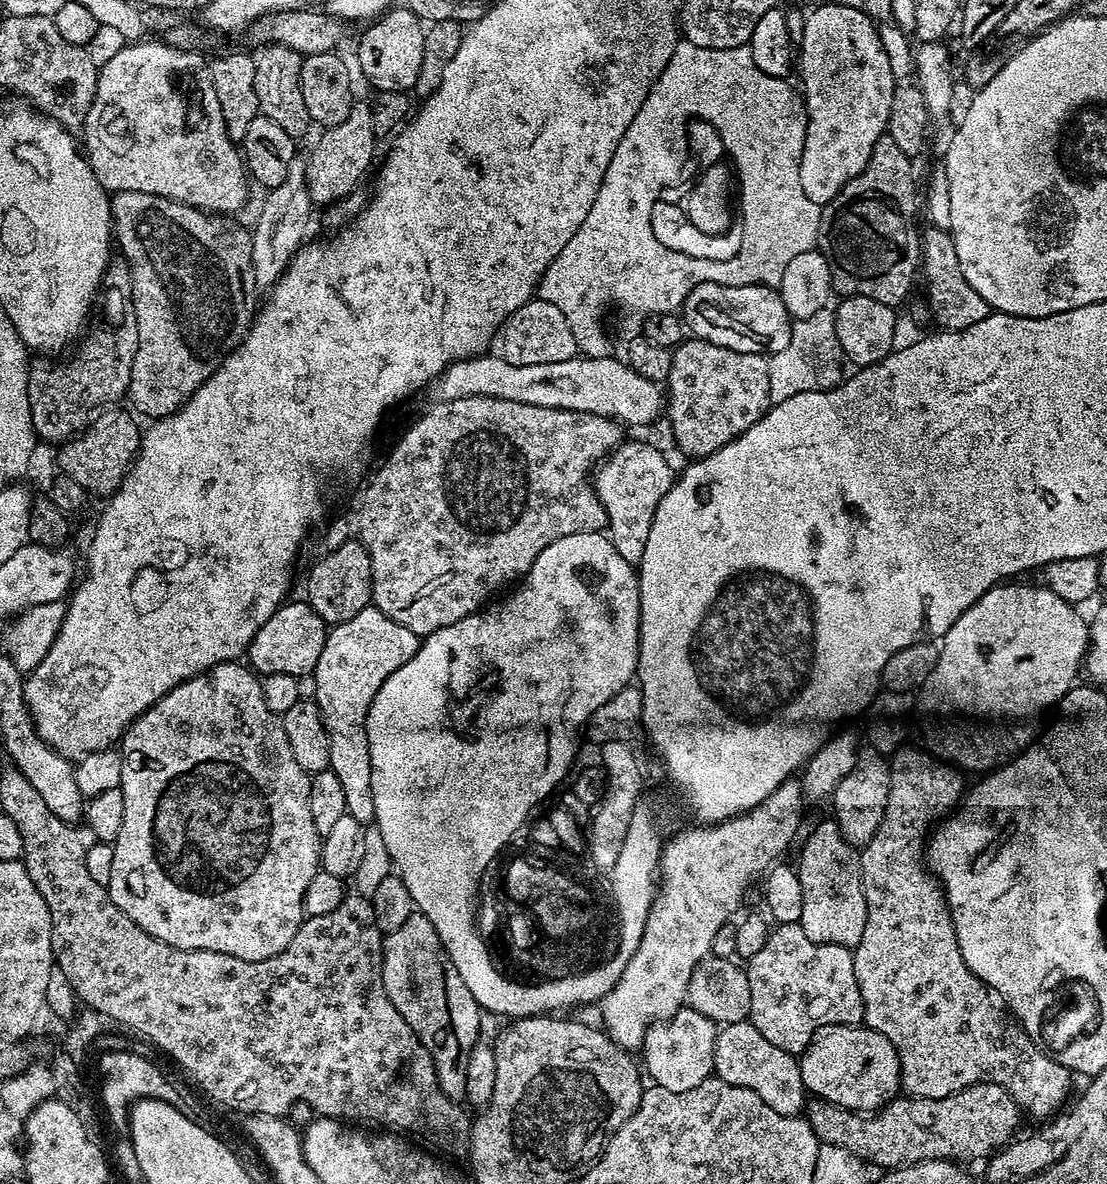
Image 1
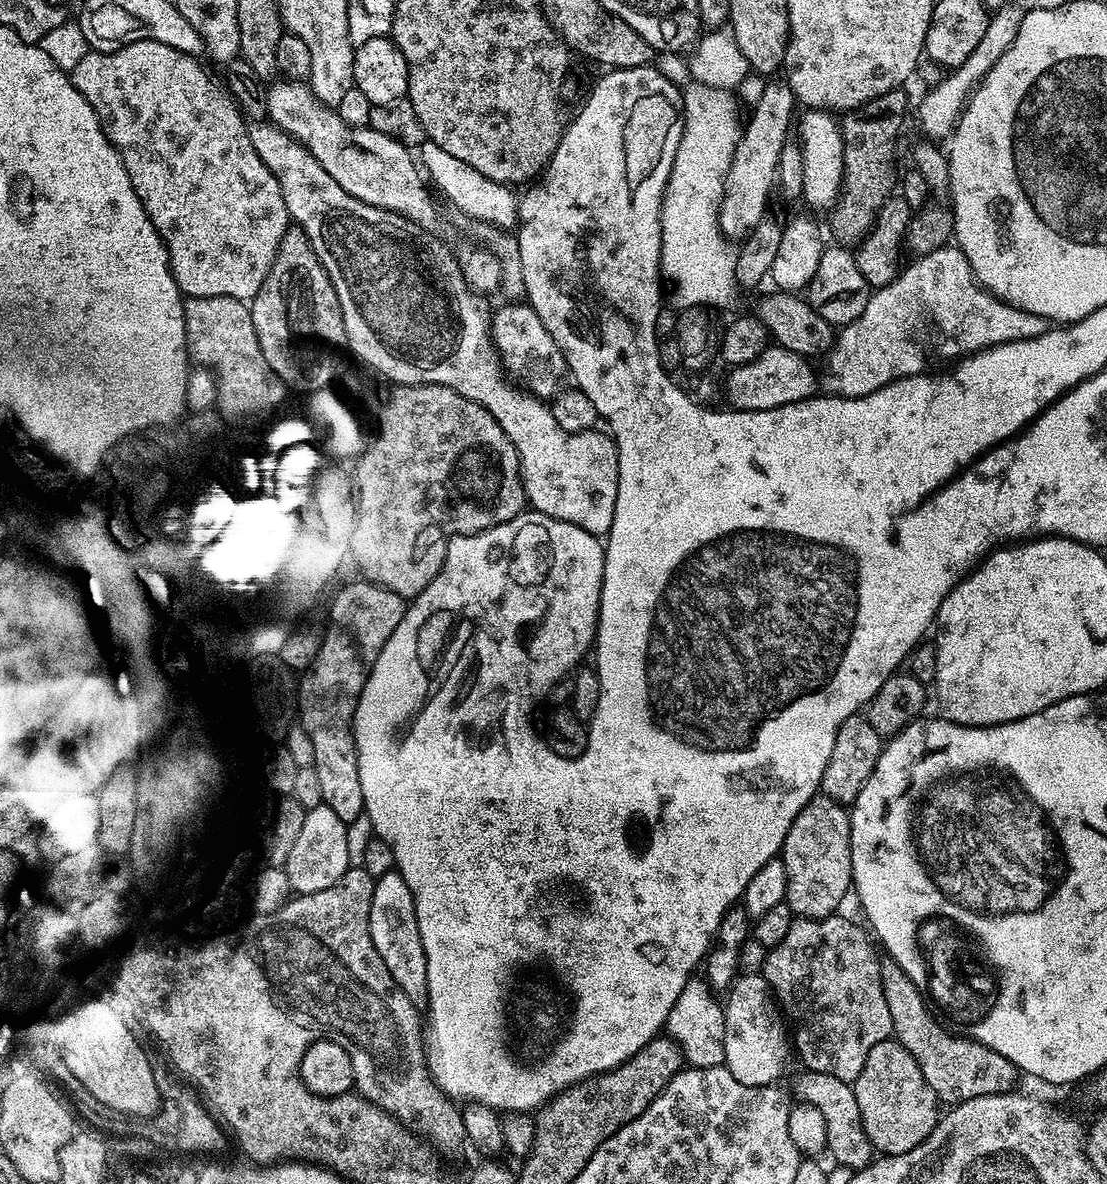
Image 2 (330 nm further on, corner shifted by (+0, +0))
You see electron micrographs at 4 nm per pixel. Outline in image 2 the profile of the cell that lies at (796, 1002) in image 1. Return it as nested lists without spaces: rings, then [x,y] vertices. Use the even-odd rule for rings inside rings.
[[[844,914],[827,916],[821,920],[811,920],[810,918],[793,919],[789,932],[786,938],[782,938],[782,942],[778,942],[778,946],[767,949],[762,975],[766,982],[772,988],[772,993],[778,1001],[779,1007],[782,1009],[783,1015],[796,1027],[794,1030],[794,1052],[804,1063],[803,1067],[809,1072],[817,1072],[818,1074],[830,1074],[834,1078],[842,1078],[842,1082],[851,1084],[852,1081],[858,1078],[858,1074],[862,1074],[862,1066],[866,1066],[866,1058],[870,1055],[870,1050],[878,1042],[889,1039],[892,1036],[892,1023],[890,1022],[890,1006],[886,1006],[886,994],[882,984],[882,974],[880,966],[882,963],[881,957],[876,957],[876,952],[872,949],[873,941],[870,939],[869,933],[863,927],[859,928],[852,920],[847,920]]]

